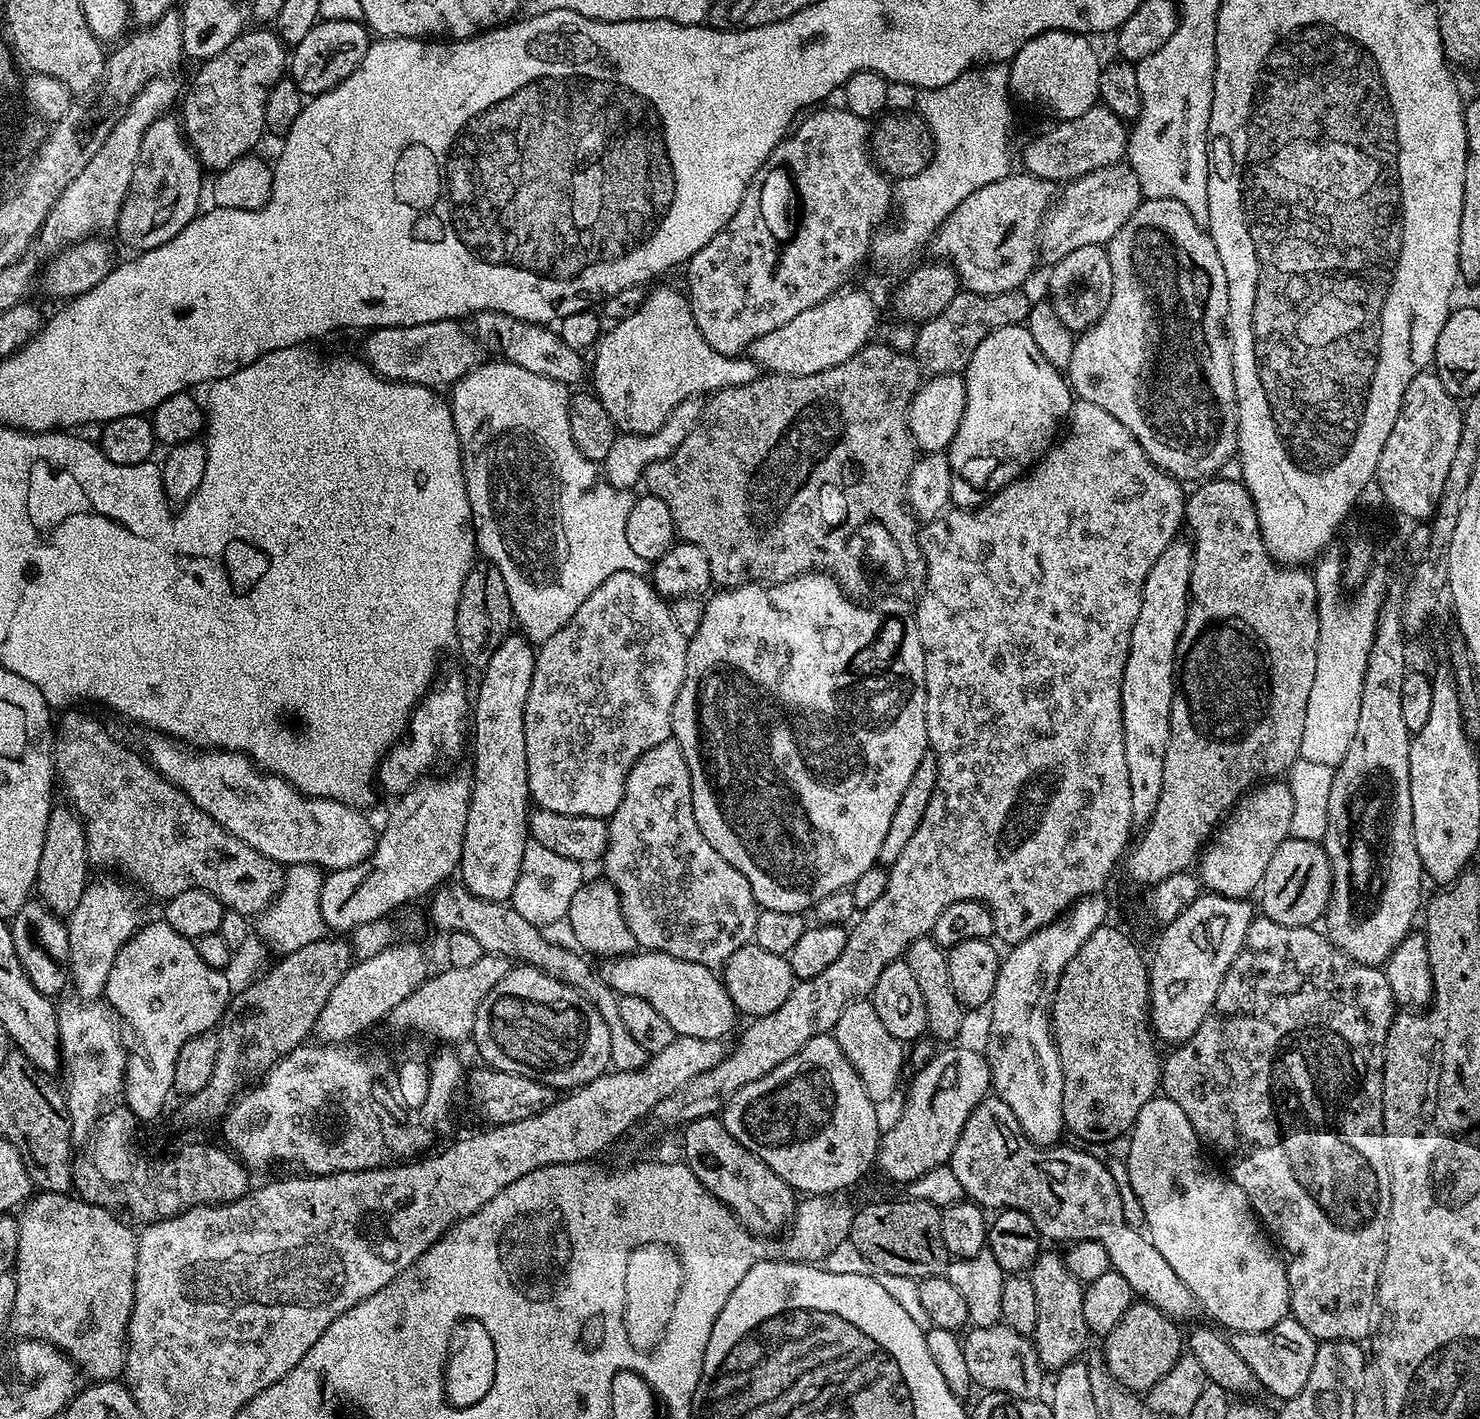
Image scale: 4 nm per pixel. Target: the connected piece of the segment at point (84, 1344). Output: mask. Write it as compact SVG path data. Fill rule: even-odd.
M37 1191L19 1209L16 1221L18 1222L18 1258L14 1269L16 1289L14 1290L12 1313L8 1315L8 1328L10 1332L13 1332L13 1337L21 1340L45 1340L48 1344L53 1344L57 1350L66 1353L70 1357L72 1363L83 1375L85 1372L89 1376L87 1378L89 1381L119 1381L124 1374L124 1363L128 1353L128 1323L134 1306L134 1278L136 1277L136 1263L138 1262L137 1233L135 1231L131 1232L128 1229L131 1227L110 1210L92 1204L89 1200L82 1200L75 1195L62 1192Z

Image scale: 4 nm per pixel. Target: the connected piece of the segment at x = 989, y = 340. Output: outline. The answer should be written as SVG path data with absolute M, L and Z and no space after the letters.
M1024 324L1002 326L998 330L994 330L986 338L982 338L978 350L974 350L974 358L970 358L970 362L967 368L964 369L962 375L964 385L966 386L964 417L958 426L958 430L954 434L952 443L949 444L946 449L948 464L952 468L953 474L951 503L958 508L978 508L981 504L988 501L988 497L993 496L993 494L999 492L1001 488L1012 483L1021 473L1031 469L1036 461L1043 457L1044 453L1048 451L1050 445L1053 443L1054 437L1057 435L1056 427L1058 427L1059 424L1061 427L1062 421L1072 410L1074 393L1066 379L1065 373L1061 371L1061 369L1055 368L1050 362L1046 362L1046 358L1042 358L1042 350L1038 350L1038 345L1034 343L1034 338L1028 333L1027 327L1025 327Z

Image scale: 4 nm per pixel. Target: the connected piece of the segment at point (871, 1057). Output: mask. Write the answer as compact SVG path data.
M861 998L850 1002L842 1010L842 1018L838 1018L834 1035L842 1054L854 1066L858 1078L862 1078L862 1086L871 1100L883 1102L896 1092L900 1082L900 1070L904 1066L905 1045L886 1026L882 1026L882 1018L878 1018L878 1010L874 1010L871 999Z

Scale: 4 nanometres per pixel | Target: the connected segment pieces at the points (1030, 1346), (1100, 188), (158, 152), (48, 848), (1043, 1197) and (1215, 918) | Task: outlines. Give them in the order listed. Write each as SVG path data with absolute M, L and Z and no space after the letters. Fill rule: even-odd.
M1003 1323L995 1324L994 1326L986 1326L985 1328L972 1328L969 1331L969 1336L963 1337L962 1343L964 1353L966 1354L966 1367L970 1369L970 1378L973 1385L977 1389L984 1392L1001 1392L1002 1394L1010 1394L1014 1398L1026 1398L1027 1400L1039 1400L1042 1393L1045 1391L1046 1380L1044 1384L1044 1376L1046 1369L1041 1366L1040 1359L1036 1353L1036 1345L1029 1337L1016 1333Z
M1124 162L1099 168L1077 180L1067 181L1058 199L1049 207L1046 223L1042 228L1042 244L1043 247L1044 244L1048 247L1042 252L1043 263L1045 260L1045 265L1057 264L1063 253L1078 246L1107 245L1128 221L1130 214L1134 214L1141 199L1138 178L1132 167Z
M165 114L146 130L142 138L142 151L136 163L134 178L130 182L130 190L122 202L122 210L116 219L115 235L120 235L120 240L128 248L133 248L133 253L149 252L174 238L188 223L201 211L200 187L204 184L205 173L196 153L184 137L184 129L175 115Z
M53 807L46 838L42 846L42 858L38 858L38 874L36 875L35 891L39 899L47 904L50 911L57 916L66 918L82 902L82 894L90 879L90 861L88 859L88 839L84 833L84 823L71 807Z
M989 1094L982 1102L978 1102L978 1106L962 1126L962 1134L958 1134L958 1142L952 1151L950 1163L954 1178L958 1178L965 1197L972 1203L979 1204L985 1210L1006 1208L1022 1210L1022 1214L1026 1214L1030 1222L1034 1222L1034 1226L1040 1231L1045 1241L1093 1240L1098 1242L1106 1249L1106 1254L1112 1263L1111 1271L1122 1274L1122 1278L1130 1282L1133 1293L1143 1303L1154 1305L1171 1320L1183 1322L1192 1311L1197 1311L1196 1297L1192 1295L1186 1282L1182 1282L1182 1278L1174 1274L1170 1262L1166 1262L1166 1258L1158 1254L1158 1250L1152 1245L1147 1235L1141 1229L1130 1226L1123 1218L1122 1199L1114 1184L1114 1178L1111 1177L1109 1165L1088 1152L1064 1147L1053 1146L1043 1149L1040 1145L1033 1144L1018 1126L1010 1106L1006 1106L1006 1102L1002 1102L999 1096Z
M1201 894L1196 901L1174 922L1163 925L1159 929L1160 937L1156 940L1156 949L1150 952L1150 967L1148 969L1148 1002L1150 1005L1150 1027L1157 1041L1165 1040L1168 1046L1185 1044L1198 1030L1202 1018L1214 1006L1214 998L1218 998L1218 990L1222 986L1222 978L1226 970L1234 962L1234 958L1244 949L1244 939L1250 930L1254 919L1249 901L1235 896L1219 894Z

